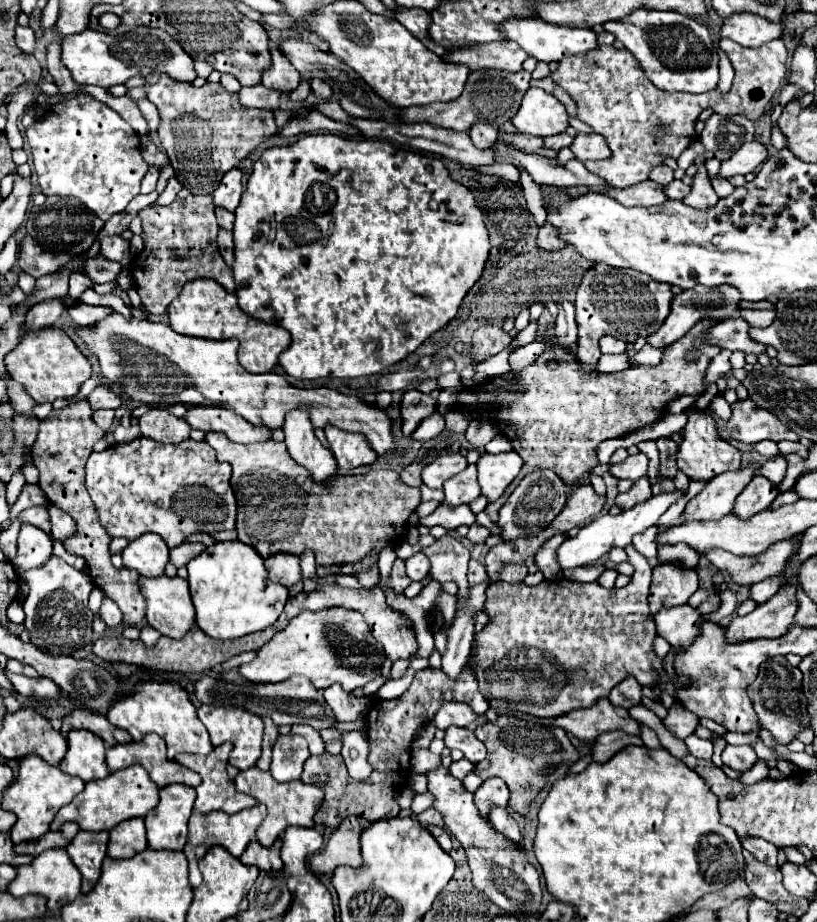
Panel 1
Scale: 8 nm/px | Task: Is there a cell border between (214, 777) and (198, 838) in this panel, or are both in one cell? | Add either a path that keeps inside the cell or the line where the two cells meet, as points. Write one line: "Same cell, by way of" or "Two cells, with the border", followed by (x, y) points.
Two cells, with the border (194, 811), (201, 814), (221, 811), (226, 815), (233, 815), (241, 810), (252, 808), (258, 803)

